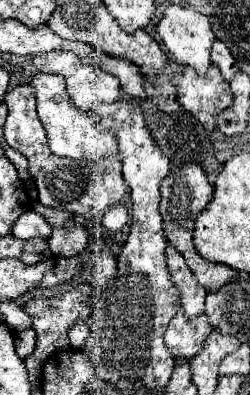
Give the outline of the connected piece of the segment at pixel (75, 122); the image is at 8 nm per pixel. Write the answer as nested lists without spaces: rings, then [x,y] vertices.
[[[27,74],[27,84],[33,88],[35,98],[37,98],[37,114],[47,130],[47,140],[49,148],[57,156],[67,156],[67,158],[91,158],[99,160],[107,154],[117,152],[115,138],[111,132],[105,132],[97,128],[97,120],[85,110],[79,110],[75,104],[69,100],[69,92],[65,88],[65,78],[57,74]]]

